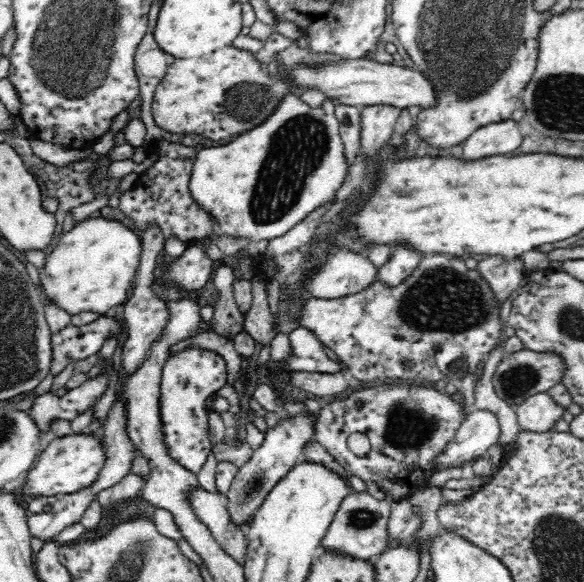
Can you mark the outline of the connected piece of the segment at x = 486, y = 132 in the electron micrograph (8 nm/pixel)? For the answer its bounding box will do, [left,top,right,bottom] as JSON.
[460,121,522,162]

